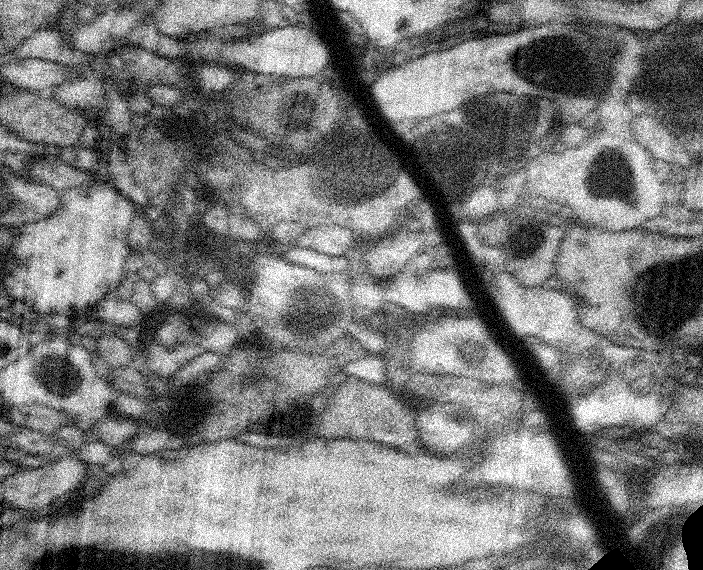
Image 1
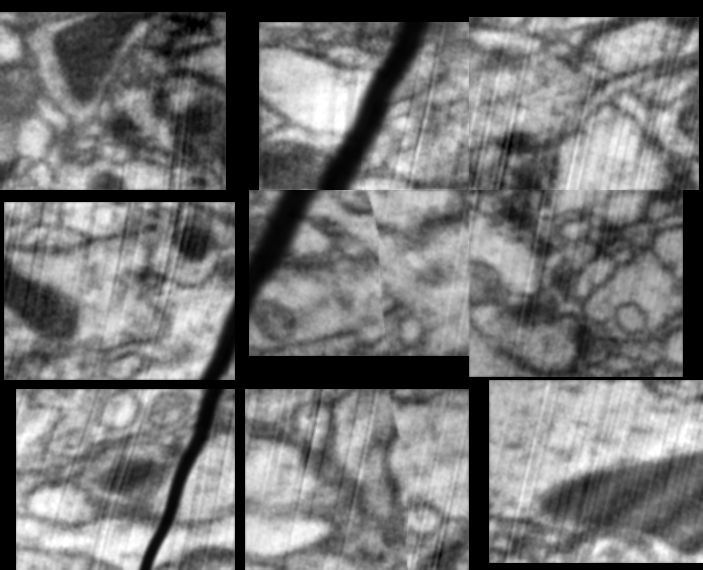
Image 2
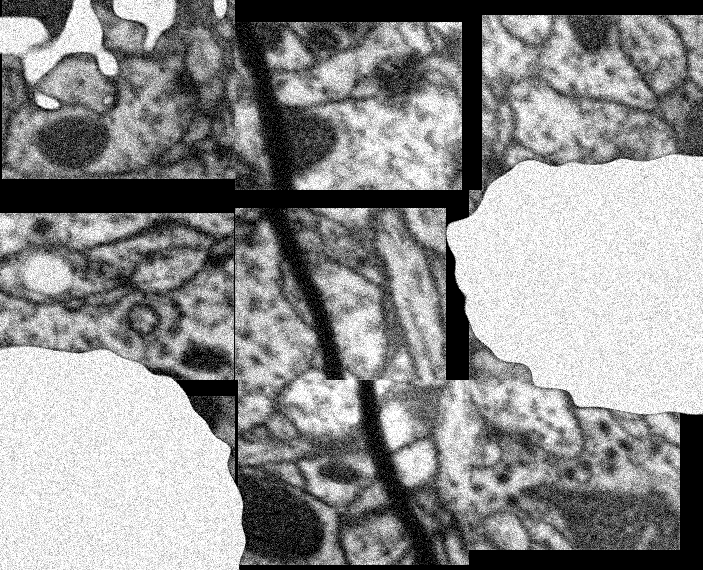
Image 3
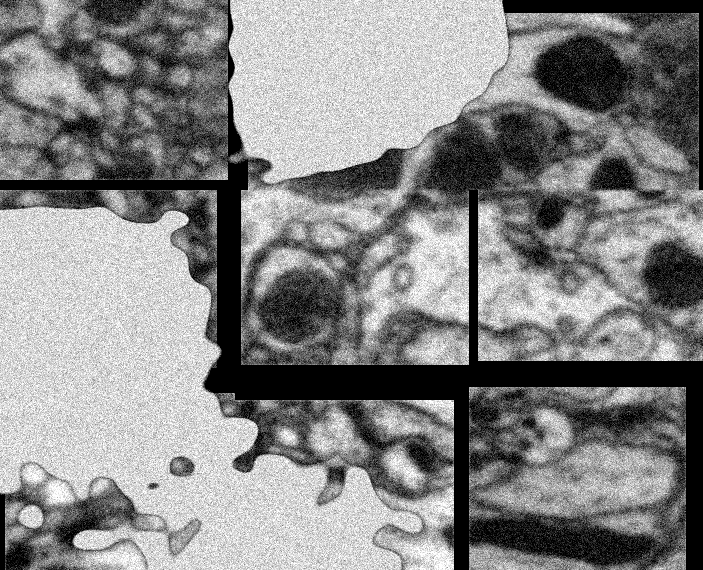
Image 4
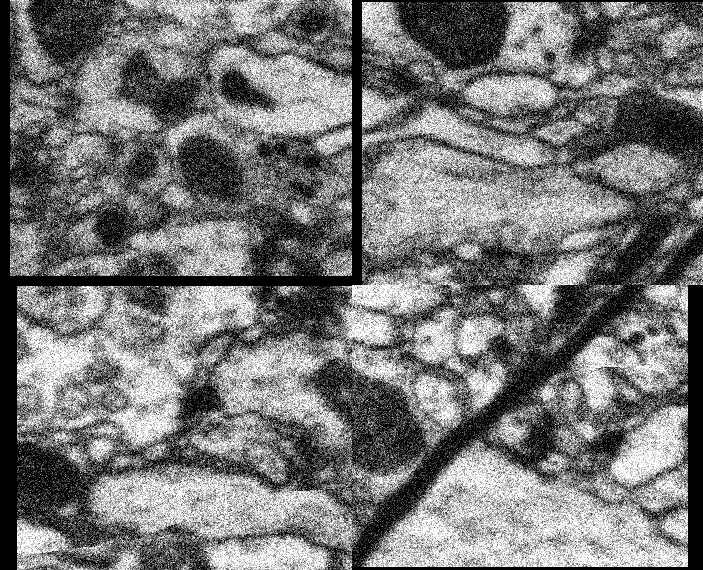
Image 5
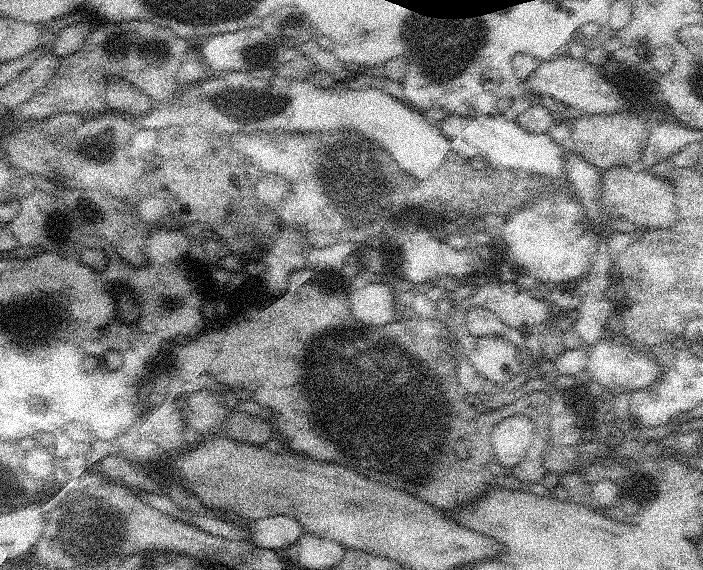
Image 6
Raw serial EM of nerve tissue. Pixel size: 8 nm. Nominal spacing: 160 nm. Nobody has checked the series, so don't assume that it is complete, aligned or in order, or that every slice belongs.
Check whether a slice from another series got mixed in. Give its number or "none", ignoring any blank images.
3

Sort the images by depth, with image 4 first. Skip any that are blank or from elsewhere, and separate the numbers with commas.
4, 1, 2, 5, 6

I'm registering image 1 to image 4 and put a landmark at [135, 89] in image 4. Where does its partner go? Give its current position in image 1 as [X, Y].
[160, 89]

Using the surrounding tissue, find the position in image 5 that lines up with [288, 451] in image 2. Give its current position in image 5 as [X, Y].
[225, 486]

